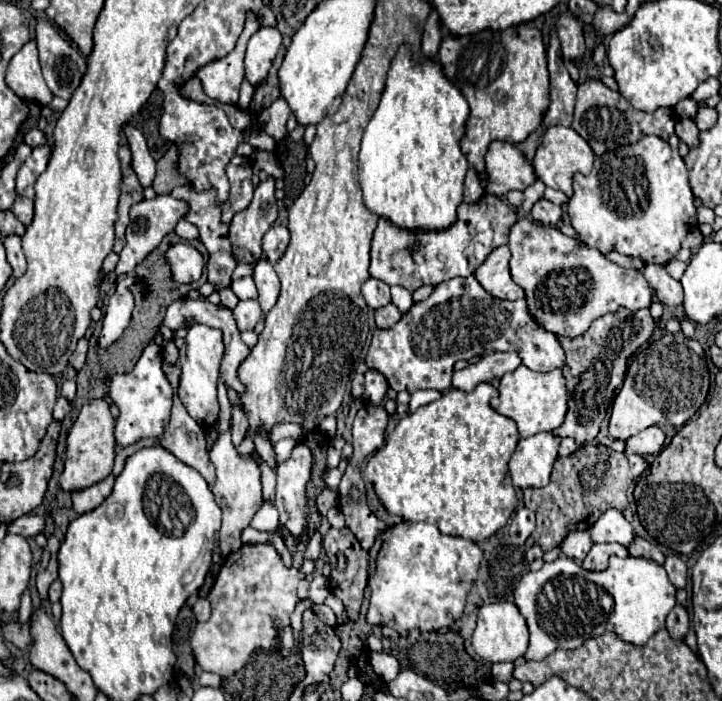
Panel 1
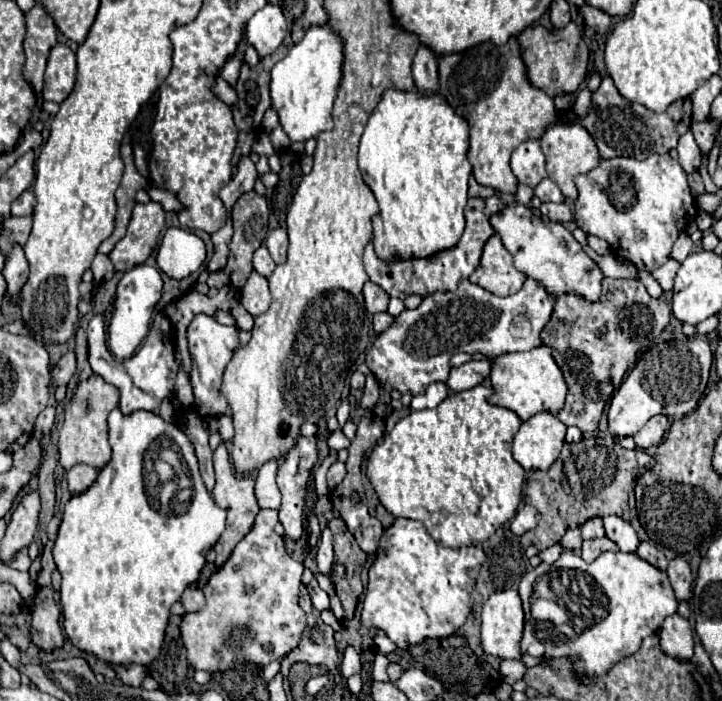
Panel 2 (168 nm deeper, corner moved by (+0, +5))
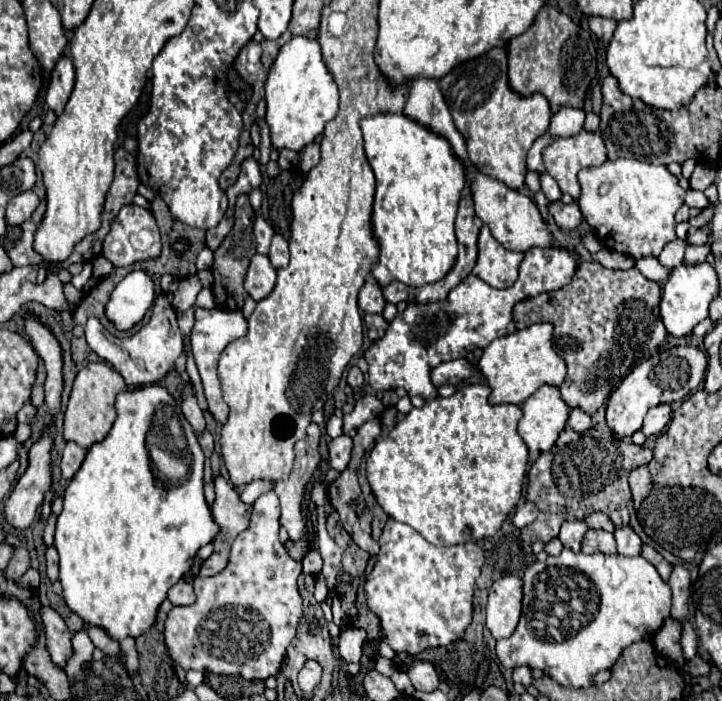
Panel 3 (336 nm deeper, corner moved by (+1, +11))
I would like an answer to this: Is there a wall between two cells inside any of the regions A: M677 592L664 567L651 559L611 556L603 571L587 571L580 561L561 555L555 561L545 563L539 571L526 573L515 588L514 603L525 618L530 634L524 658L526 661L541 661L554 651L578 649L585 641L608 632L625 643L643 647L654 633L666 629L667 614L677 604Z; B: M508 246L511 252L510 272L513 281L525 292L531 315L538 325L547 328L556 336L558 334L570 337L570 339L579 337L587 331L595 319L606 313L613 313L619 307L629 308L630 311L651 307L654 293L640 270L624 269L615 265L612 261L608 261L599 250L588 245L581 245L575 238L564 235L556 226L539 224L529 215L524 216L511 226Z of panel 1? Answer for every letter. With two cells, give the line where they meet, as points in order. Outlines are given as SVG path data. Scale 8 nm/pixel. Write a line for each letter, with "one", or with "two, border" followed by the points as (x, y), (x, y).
A: one
B: one

